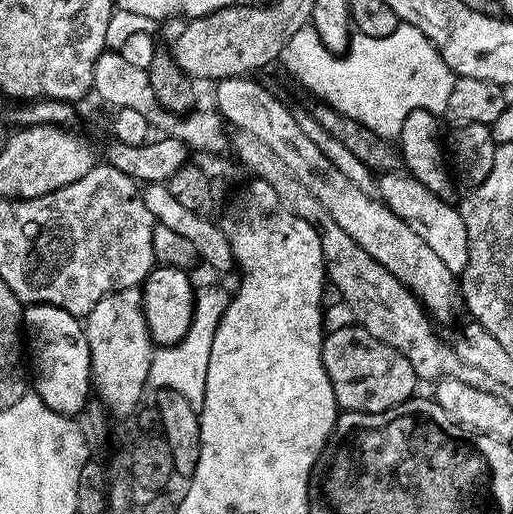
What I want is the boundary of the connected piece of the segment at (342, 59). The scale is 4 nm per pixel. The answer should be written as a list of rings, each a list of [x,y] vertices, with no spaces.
[[[308,23],[301,27],[301,31],[293,34],[293,39],[289,39],[289,43],[285,43],[281,65],[284,65],[313,96],[319,97],[315,99],[330,105],[332,109],[343,113],[349,119],[369,127],[369,131],[388,139],[398,138],[403,120],[407,118],[409,111],[424,109],[436,115],[446,114],[449,91],[453,91],[456,79],[445,59],[441,59],[434,47],[425,43],[422,36],[417,35],[413,25],[403,25],[397,31],[393,31],[393,35],[384,37],[355,33],[350,38],[346,52],[336,55],[326,49],[313,25]]]

